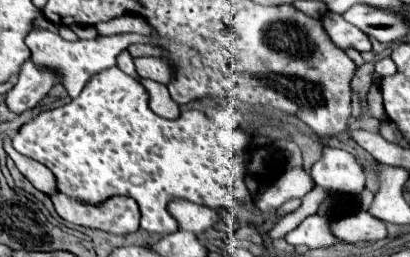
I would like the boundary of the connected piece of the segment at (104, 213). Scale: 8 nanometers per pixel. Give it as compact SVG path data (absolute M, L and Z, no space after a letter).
M52 193L50 199L56 213L68 223L114 235L128 235L138 229L138 205L128 197L110 197L98 207L70 201L68 197L62 197L62 193Z

